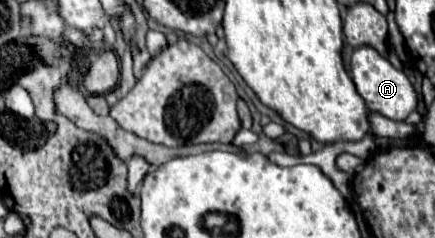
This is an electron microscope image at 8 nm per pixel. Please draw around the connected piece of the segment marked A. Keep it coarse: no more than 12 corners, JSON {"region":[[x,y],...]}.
{"region":[[369,45],[349,73],[371,111],[403,121],[417,93],[403,71]]}

